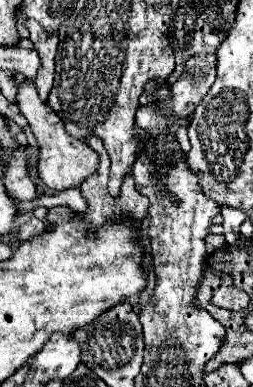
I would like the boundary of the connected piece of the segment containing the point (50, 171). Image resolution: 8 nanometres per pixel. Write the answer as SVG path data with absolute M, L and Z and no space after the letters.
M24 82L18 90L16 104L20 106L20 112L28 120L36 144L38 144L38 176L40 180L52 188L52 190L68 190L68 188L78 188L88 176L92 176L98 168L98 154L84 142L74 140L72 136L66 134L64 122L56 116L56 112L38 98L34 82Z

